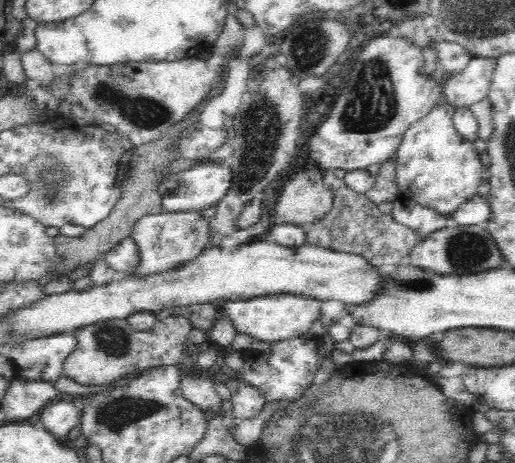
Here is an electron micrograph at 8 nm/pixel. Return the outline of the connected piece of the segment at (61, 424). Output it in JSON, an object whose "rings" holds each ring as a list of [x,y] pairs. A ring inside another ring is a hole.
{"rings":[[[66,397],[50,403],[42,411],[41,424],[56,440],[63,441],[67,434],[79,424],[79,411]]]}

